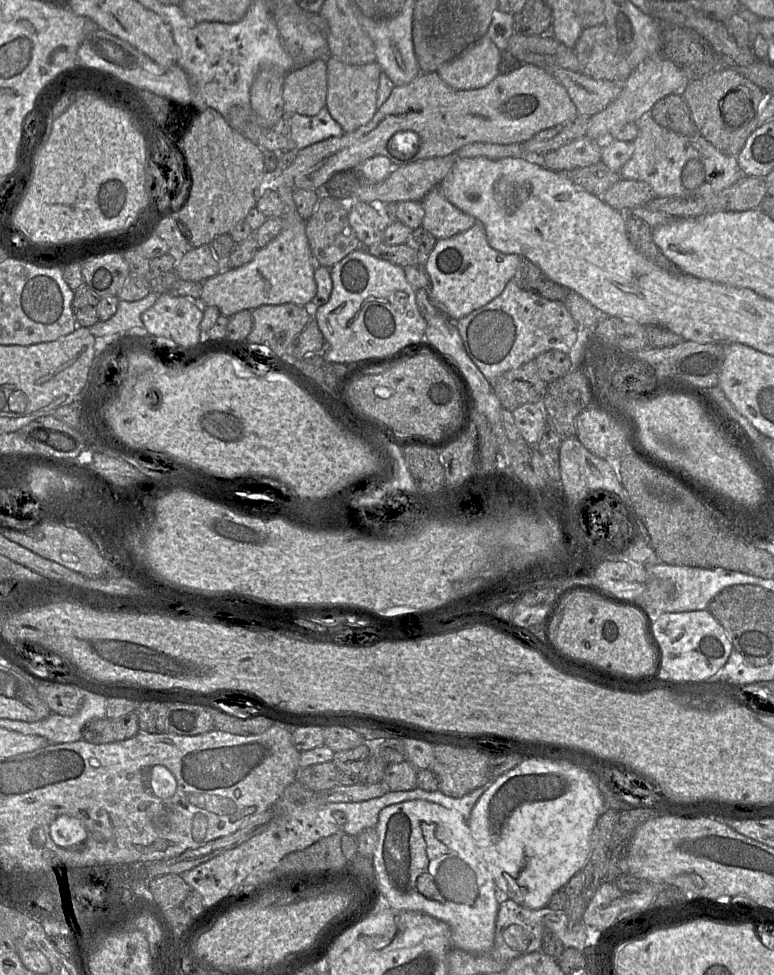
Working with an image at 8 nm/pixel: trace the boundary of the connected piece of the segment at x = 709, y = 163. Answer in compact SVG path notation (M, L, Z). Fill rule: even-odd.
M651 113L637 121L638 135L631 158L620 170L621 179L646 182L655 198L710 197L730 187L742 176L736 156L723 154L700 134L685 136L657 124Z

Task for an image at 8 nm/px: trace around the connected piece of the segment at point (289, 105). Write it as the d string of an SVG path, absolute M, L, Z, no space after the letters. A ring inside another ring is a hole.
M315 60L285 74L283 82L283 117L289 119L292 114L314 116L326 106L327 66L325 60Z

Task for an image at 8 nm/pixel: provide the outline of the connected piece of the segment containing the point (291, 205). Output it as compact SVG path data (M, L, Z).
M275 184L283 204L282 229L266 246L259 248L253 259L237 268L224 268L202 283L199 303L202 307L215 306L225 317L262 305L293 303L309 307L317 292L314 261L306 235L306 221L300 216L293 200L294 190L285 184Z

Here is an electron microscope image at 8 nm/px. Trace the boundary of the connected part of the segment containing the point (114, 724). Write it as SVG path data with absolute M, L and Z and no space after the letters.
M136 710L120 718L103 718L87 722L82 740L92 744L107 744L134 737L139 732Z

